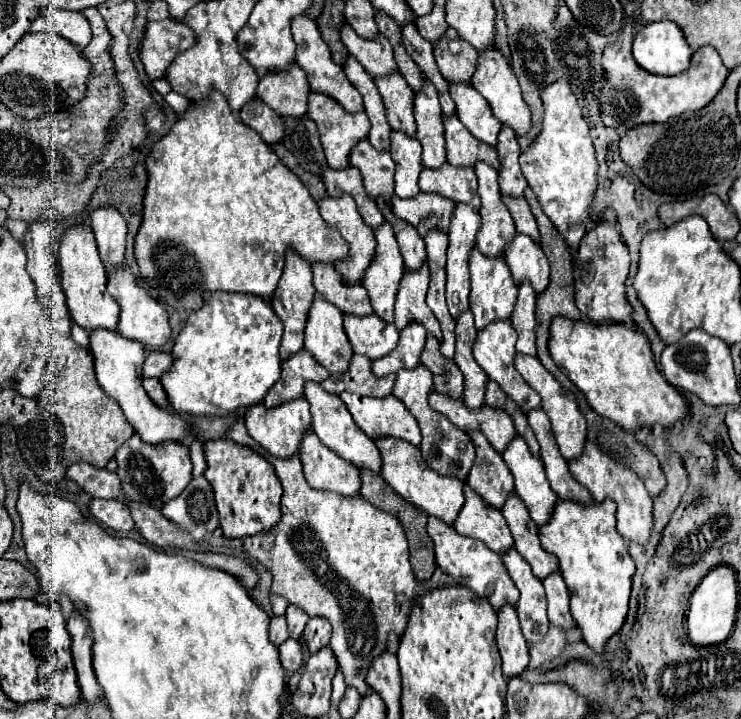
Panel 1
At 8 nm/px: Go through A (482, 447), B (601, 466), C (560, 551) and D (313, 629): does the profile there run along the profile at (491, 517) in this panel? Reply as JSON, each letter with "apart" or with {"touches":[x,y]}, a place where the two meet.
{"A":{"touches":[481,498]},"B":"apart","C":"apart","D":"apart"}

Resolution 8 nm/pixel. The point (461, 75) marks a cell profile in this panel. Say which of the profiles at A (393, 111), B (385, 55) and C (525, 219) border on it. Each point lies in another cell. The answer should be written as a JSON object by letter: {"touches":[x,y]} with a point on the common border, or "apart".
{"A":"apart","B":"apart","C":"apart"}

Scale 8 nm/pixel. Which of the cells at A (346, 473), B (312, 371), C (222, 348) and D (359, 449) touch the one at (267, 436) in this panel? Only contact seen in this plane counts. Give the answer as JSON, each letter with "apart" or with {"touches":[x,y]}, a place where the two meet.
{"A":{"touches":[302,441]},"B":{"touches":[282,404]},"C":{"touches":[253,406]},"D":{"touches":[310,411]}}

